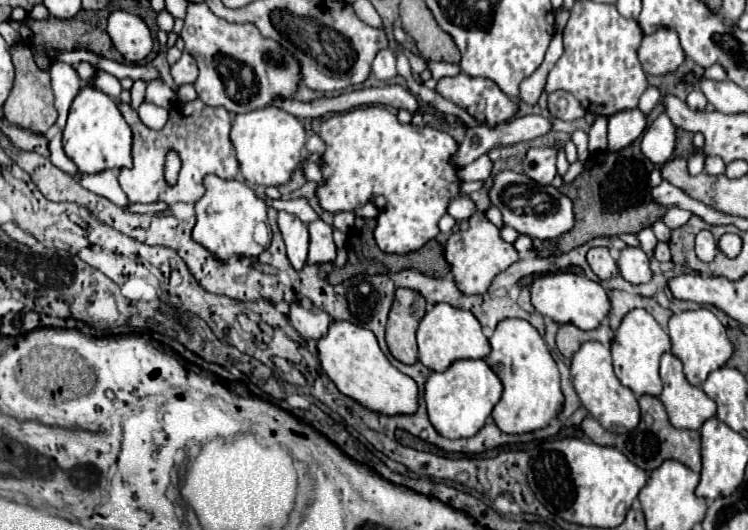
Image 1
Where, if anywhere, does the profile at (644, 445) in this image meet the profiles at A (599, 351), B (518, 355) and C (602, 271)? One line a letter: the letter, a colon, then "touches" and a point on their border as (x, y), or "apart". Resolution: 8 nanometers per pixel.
A: touches (616, 432)
B: apart
C: apart

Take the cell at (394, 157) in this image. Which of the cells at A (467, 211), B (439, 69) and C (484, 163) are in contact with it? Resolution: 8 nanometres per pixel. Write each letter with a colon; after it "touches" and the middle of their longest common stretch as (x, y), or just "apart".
A: touches (452, 202)
B: apart
C: touches (459, 175)

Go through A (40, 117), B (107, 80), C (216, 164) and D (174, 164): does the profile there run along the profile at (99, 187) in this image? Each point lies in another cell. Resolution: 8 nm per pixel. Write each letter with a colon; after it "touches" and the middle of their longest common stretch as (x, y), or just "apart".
A: apart
B: apart
C: touches (122, 188)
D: apart

